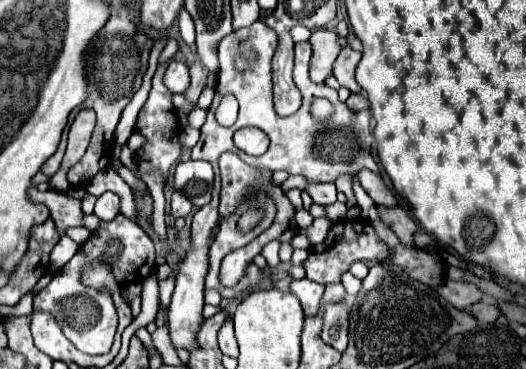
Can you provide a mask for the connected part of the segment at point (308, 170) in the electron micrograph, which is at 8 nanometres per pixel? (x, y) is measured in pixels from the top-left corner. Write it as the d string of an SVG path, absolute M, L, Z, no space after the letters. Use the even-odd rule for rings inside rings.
M255 21L251 27L243 27L243 29L229 33L219 43L221 69L217 75L215 99L209 107L207 121L201 127L201 139L193 147L191 159L209 161L217 169L219 155L225 151L233 151L235 155L239 155L249 165L255 165L261 169L271 169L271 171L285 169L289 175L303 175L309 181L321 181L321 183L327 183L327 181L335 183L341 175L351 175L353 179L357 179L361 169L369 169L373 173L379 173L379 165L375 163L375 159L371 155L373 133L371 133L371 125L369 125L369 119L371 119L369 111L361 111L361 113L349 111L349 107L337 99L337 91L329 89L327 85L315 85L309 81L309 61L311 61L311 45L309 43L297 43L295 45L293 81L303 95L303 103L295 115L279 117L275 113L273 101L271 101L271 79L269 79L269 61L275 53L275 43L277 43L275 33L261 21ZM243 49L251 49L257 53L257 65L251 71L239 73L233 67L233 55L243 51ZM225 95L235 95L235 99L239 101L239 119L233 127L221 127L215 119L215 109L217 109L221 97L225 97ZM317 97L325 97L333 103L333 107L335 107L333 115L335 117L331 117L329 121L315 121L315 117L311 115L311 103ZM241 127L257 127L257 129L267 133L267 137L271 139L271 145L269 145L265 155L251 157L251 155L247 155L235 147L233 133Z

